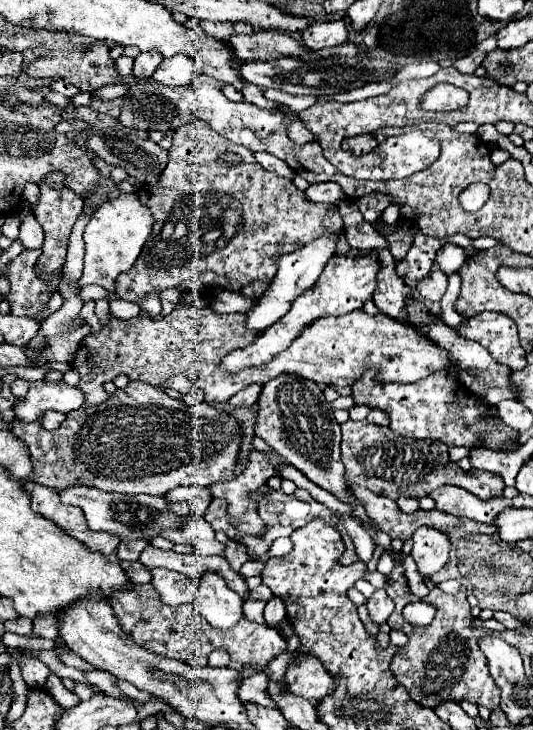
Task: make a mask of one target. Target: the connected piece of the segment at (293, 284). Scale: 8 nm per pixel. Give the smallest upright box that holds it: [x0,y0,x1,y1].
[247,235,339,331]

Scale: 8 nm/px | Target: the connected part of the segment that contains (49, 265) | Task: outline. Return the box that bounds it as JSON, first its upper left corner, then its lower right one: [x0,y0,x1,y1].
[33,173,83,275]

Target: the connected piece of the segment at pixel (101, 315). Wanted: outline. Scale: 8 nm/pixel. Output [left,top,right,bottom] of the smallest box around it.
[95,299,110,325]

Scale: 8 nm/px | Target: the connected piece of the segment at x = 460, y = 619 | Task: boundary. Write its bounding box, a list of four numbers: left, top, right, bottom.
[385,561,499,709]

